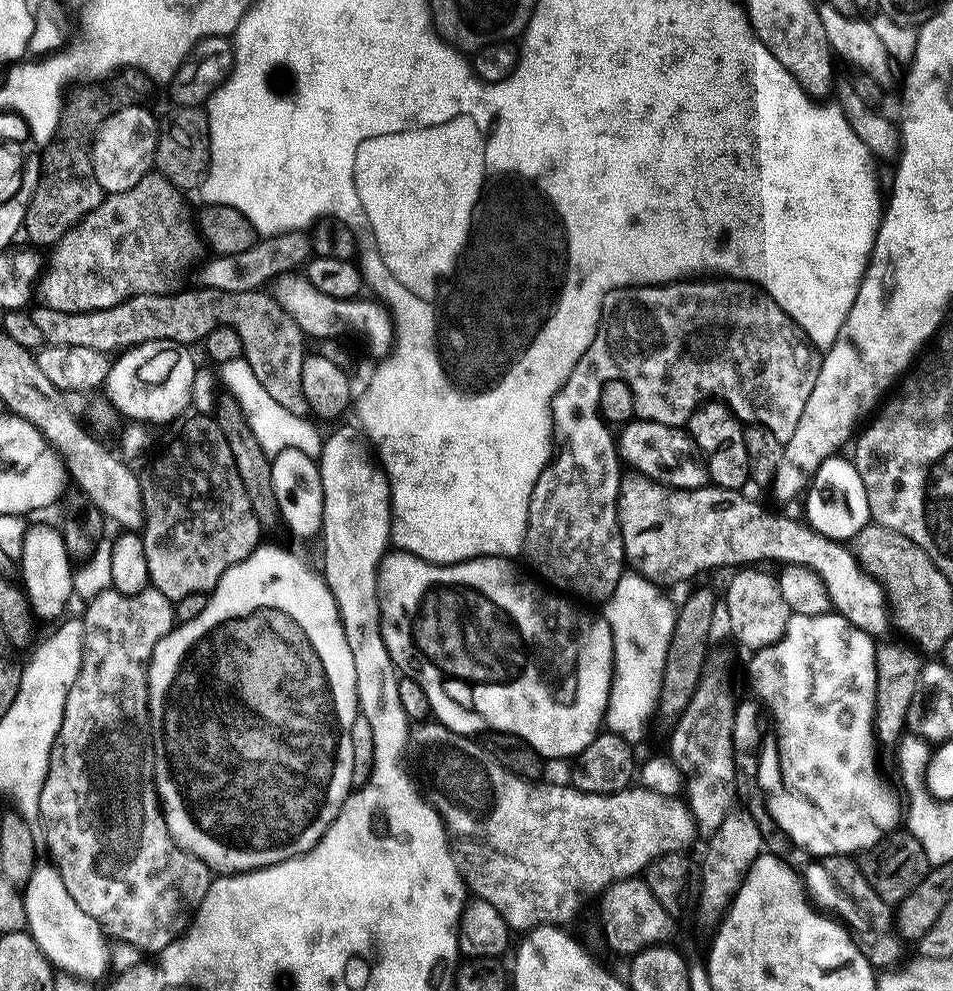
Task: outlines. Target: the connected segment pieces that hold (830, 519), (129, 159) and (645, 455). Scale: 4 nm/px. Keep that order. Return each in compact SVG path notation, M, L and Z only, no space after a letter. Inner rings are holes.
M837 454L822 461L818 471L812 475L806 489L806 520L814 531L821 532L829 540L848 542L863 530L870 517L866 502L866 486L862 486L862 478L855 463L851 459L843 460L842 457L843 455Z
M137 106L110 113L92 139L94 178L98 178L98 186L105 194L130 190L130 186L138 186L145 174L153 171L158 120L146 109L147 107Z
M636 418L623 425L619 432L619 459L631 469L670 488L702 488L709 483L708 465L683 427Z

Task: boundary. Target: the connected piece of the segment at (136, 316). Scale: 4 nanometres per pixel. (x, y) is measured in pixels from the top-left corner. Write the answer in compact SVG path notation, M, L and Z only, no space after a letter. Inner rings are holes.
M222 286L187 288L175 294L135 296L118 306L93 312L67 312L36 306L31 309L31 314L34 327L41 332L45 345L90 346L90 350L109 354L145 344L147 340L171 340L181 346L199 345L210 330L221 326L232 328L238 338L242 338L243 359L251 364L258 382L266 386L266 394L270 394L280 406L286 406L286 410L307 417L308 403L302 394L306 338L294 318L290 318L290 314L286 314L286 310L282 310L282 306L278 306L272 295L264 290L227 292Z

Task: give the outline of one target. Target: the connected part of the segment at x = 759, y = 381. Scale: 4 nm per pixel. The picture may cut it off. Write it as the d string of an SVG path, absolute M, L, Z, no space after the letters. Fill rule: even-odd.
M708 278L703 282L677 282L663 286L617 288L611 296L605 299L600 318L606 318L608 322L618 322L618 324L620 322L626 322L626 324L662 324L664 332L670 332L670 336L676 338L674 342L676 342L676 346L680 346L680 360L676 364L672 360L668 360L666 364L660 362L660 364L656 364L656 368L658 368L656 374L644 374L646 380L654 376L654 380L650 380L652 386L648 386L648 388L724 388L724 392L728 392L728 397L724 399L723 403L726 404L729 400L732 400L732 412L739 420L764 425L764 427L772 431L774 438L778 438L778 442L783 444L794 435L794 426L798 426L798 418L802 418L802 410L806 410L806 398L810 398L810 390L814 390L814 382L820 369L818 352L812 341L804 335L802 329L792 321L790 314L786 314L786 310L782 310L782 306L778 306L778 302L774 302L774 298L767 296L755 284L750 284L746 280L734 280L731 278Z

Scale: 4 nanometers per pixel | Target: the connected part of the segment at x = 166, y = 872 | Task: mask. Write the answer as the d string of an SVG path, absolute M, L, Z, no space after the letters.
M149 586L137 596L123 596L121 592L115 590L100 592L92 600L87 601L85 608L88 609L85 610L84 616L82 615L84 625L82 662L78 670L78 678L74 678L68 691L66 706L62 714L62 726L58 730L52 753L48 759L48 773L40 795L38 824L44 827L42 840L43 843L44 840L48 843L48 852L52 855L50 860L62 878L62 886L66 886L70 898L74 898L74 902L78 902L78 906L82 906L82 910L86 910L86 914L90 914L90 918L94 918L94 922L100 924L100 929L104 932L105 937L130 942L144 954L148 954L148 952L159 954L163 948L170 946L170 942L177 940L188 929L189 924L192 923L192 917L195 916L197 908L206 898L208 887L211 886L214 879L208 865L199 860L197 856L191 856L190 853L185 852L172 841L173 829L164 821L164 816L160 813L160 804L156 801L156 788L152 785L151 778L148 777L148 748L144 745L148 740L148 732L144 727L148 724L150 681L146 665L152 659L152 651L156 648L157 642L174 627L174 604L173 601L166 599L157 588Z

